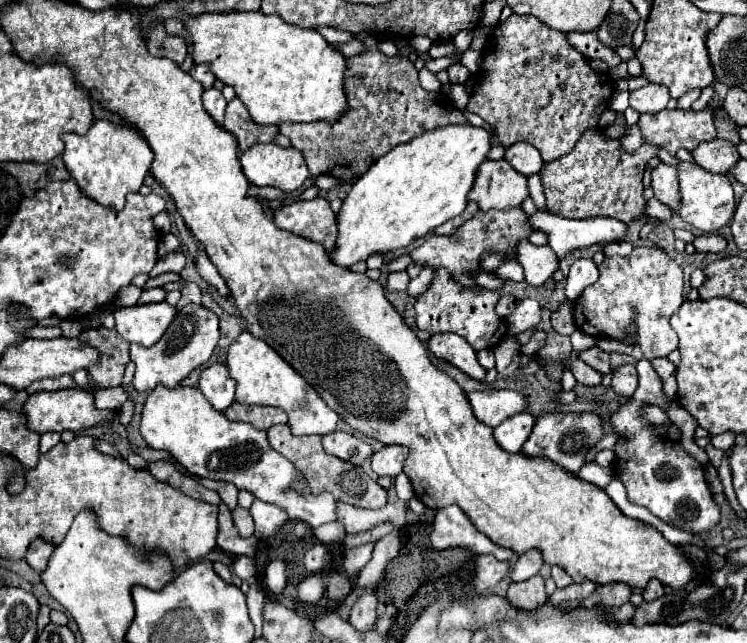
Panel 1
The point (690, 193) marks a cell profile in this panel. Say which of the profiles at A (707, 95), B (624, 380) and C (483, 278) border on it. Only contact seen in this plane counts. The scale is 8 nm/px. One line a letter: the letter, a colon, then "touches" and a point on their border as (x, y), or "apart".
A: apart
B: apart
C: apart

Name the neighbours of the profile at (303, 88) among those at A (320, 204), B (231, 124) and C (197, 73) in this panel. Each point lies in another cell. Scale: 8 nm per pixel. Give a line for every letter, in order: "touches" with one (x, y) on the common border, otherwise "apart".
A: apart
B: touches (251, 116)
C: touches (209, 67)

